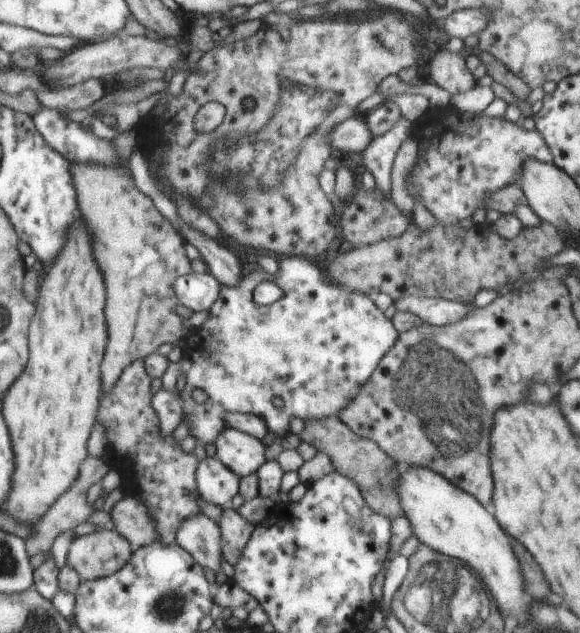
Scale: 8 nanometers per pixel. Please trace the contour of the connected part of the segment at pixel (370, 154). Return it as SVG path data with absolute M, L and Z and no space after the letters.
M400 117L395 125L385 134L373 137L371 144L361 153L361 168L358 171L367 170L375 179L375 188L389 197L390 171L397 150L410 136L411 122Z

